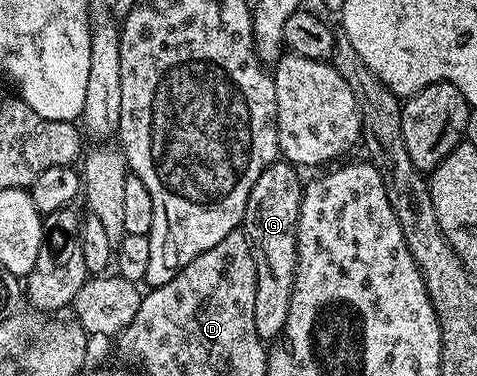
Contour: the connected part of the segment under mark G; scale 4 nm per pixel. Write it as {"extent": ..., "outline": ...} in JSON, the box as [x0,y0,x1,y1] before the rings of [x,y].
{"extent":[244,160,304,340],"outline":[[[275,160],[268,168],[264,168],[264,172],[260,172],[260,180],[256,180],[256,184],[252,184],[252,192],[248,196],[248,208],[246,209],[244,219],[244,233],[247,240],[250,241],[250,251],[256,264],[256,312],[254,316],[256,318],[256,332],[258,333],[258,337],[263,340],[269,340],[269,338],[274,337],[277,339],[281,335],[282,329],[285,328],[286,321],[288,320],[288,308],[290,307],[292,292],[294,291],[294,273],[298,267],[298,209],[302,203],[302,192],[304,189],[303,179],[298,179],[297,173],[299,174],[299,171],[291,163],[285,160]]]}

